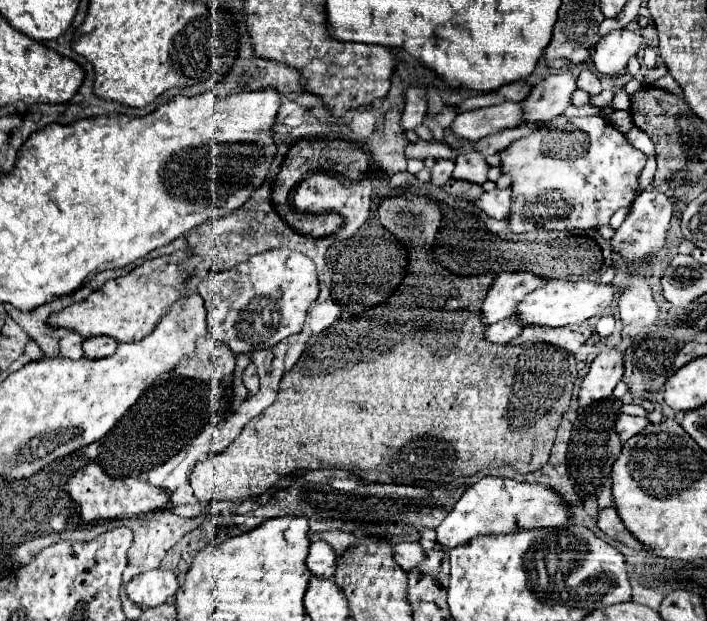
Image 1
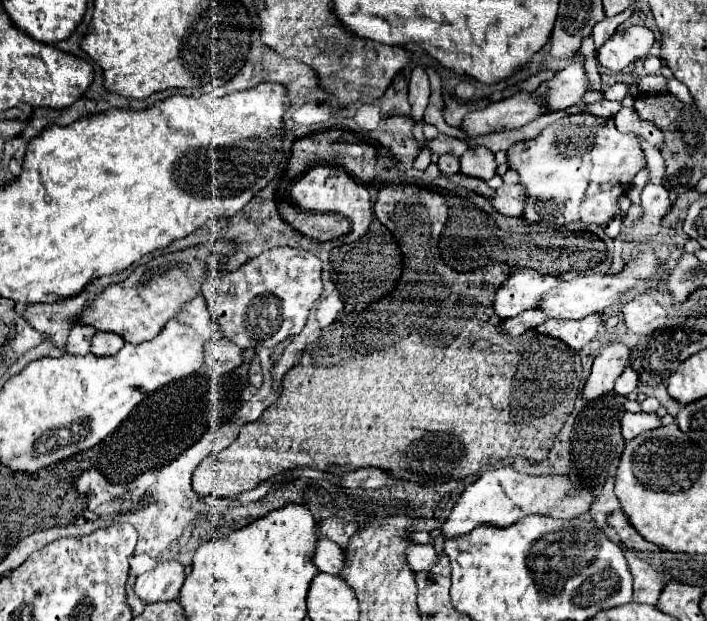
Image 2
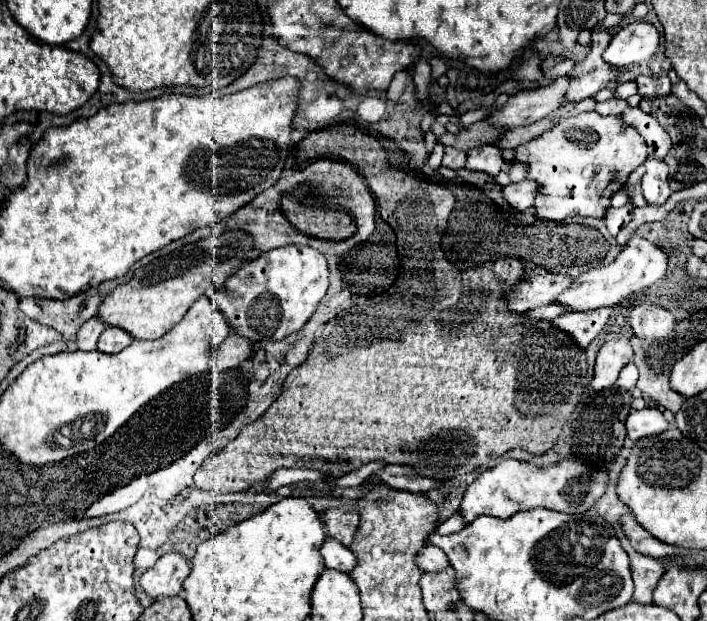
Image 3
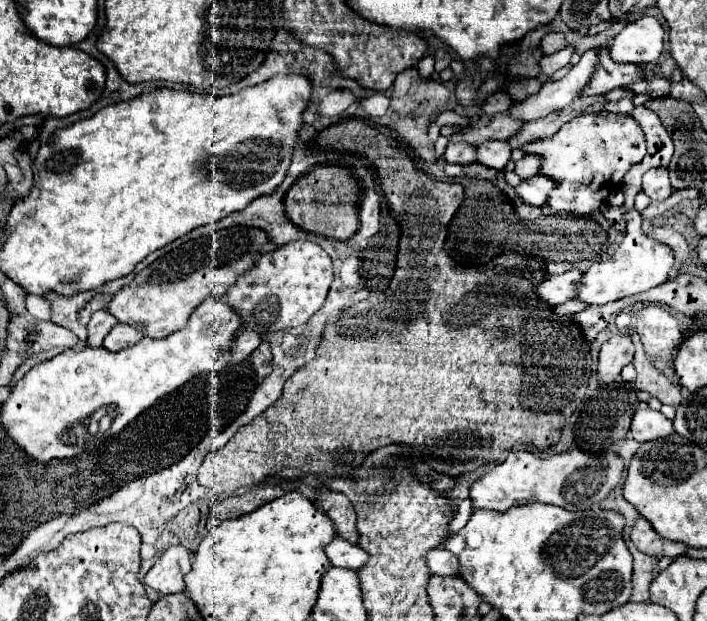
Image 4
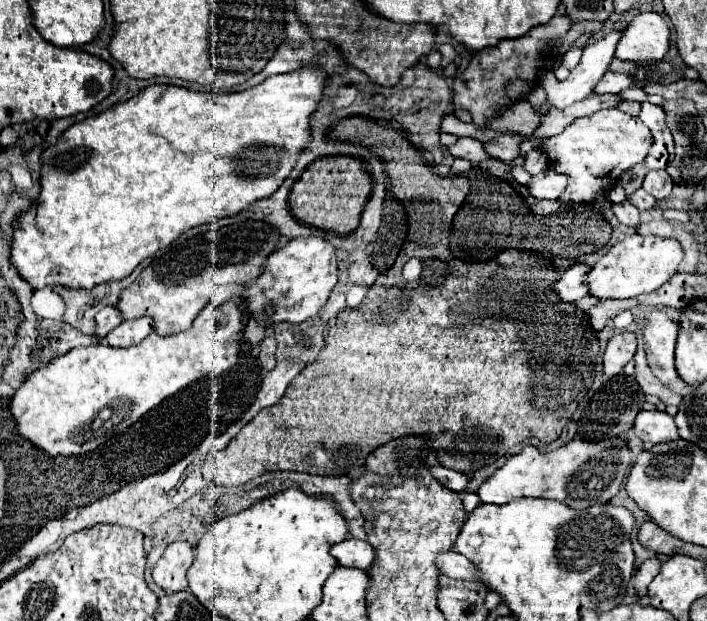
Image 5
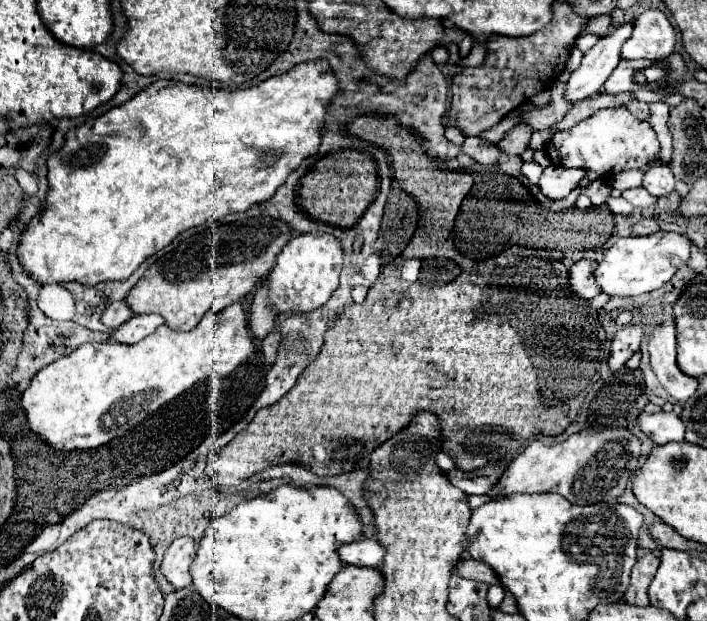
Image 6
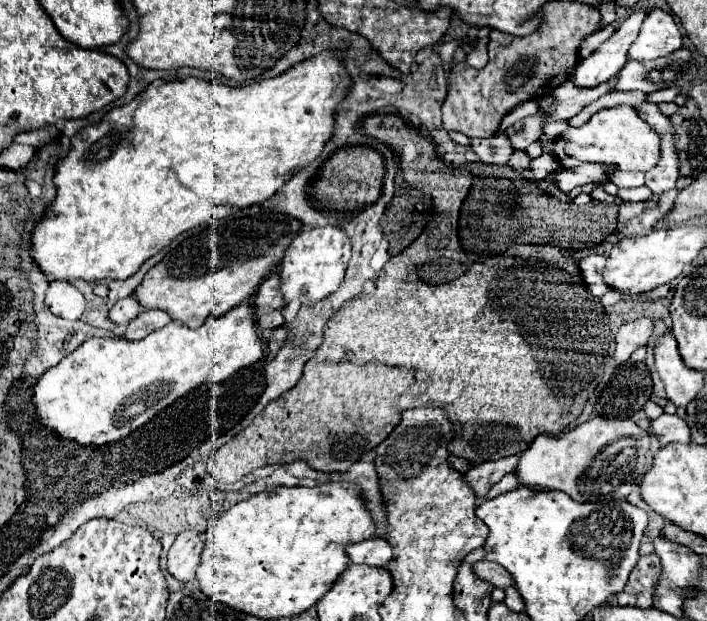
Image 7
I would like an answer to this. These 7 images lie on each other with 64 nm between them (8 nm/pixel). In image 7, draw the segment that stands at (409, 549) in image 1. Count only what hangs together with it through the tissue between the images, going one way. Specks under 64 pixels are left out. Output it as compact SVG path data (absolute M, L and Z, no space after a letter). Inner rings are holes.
M478 560L472 564L472 572L480 578L490 582L496 588L508 588L510 586L510 574L506 574L498 564L490 562L490 560Z

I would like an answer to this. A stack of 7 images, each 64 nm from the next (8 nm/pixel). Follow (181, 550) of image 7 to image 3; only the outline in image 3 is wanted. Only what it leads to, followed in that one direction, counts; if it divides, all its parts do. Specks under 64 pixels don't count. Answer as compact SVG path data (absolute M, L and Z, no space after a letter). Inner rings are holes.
M168 552L158 558L156 566L140 576L140 588L154 600L166 596L180 596L182 582L190 574L188 560L182 554Z

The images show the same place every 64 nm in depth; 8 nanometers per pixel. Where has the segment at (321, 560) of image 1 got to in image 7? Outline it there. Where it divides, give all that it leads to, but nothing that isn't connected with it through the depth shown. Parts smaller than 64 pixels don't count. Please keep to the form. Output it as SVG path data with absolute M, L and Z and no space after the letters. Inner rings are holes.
M370 538L370 540L358 542L358 544L346 546L346 556L354 564L368 564L368 566L386 568L392 558L392 550L384 538Z

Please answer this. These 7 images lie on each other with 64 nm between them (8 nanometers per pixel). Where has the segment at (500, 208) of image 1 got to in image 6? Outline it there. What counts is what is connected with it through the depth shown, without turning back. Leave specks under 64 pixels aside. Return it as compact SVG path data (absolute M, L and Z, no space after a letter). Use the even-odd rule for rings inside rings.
M548 166L542 172L536 186L546 198L560 200L560 198L566 198L570 190L574 190L574 186L578 184L578 178L582 178L582 170L562 170L560 166Z

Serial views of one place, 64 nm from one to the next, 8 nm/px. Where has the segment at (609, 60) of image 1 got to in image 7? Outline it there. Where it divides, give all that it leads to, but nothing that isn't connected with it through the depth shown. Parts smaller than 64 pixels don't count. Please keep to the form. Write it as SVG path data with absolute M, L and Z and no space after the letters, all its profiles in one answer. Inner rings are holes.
M658 8L648 10L638 38L628 50L632 60L656 60L658 56L668 56L682 48L682 32L676 20Z

